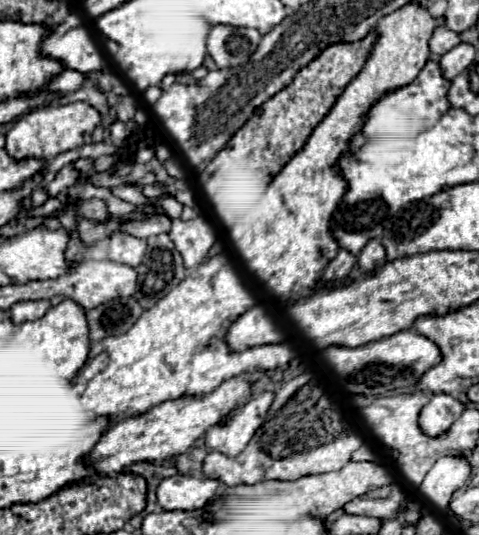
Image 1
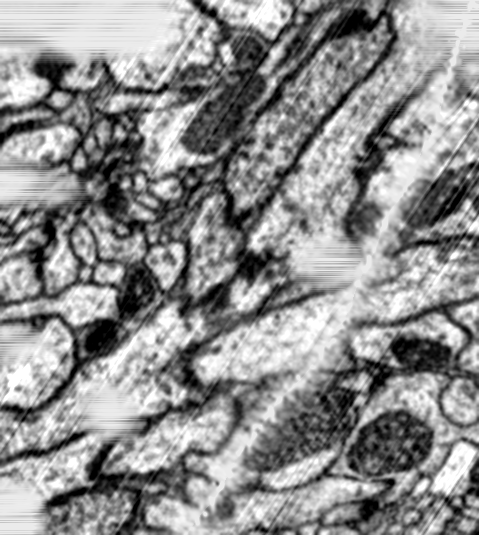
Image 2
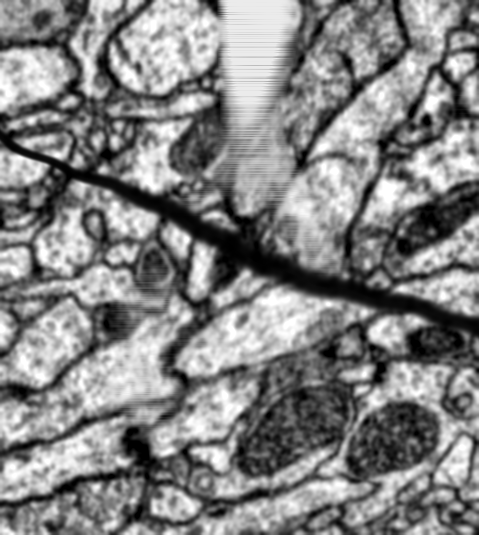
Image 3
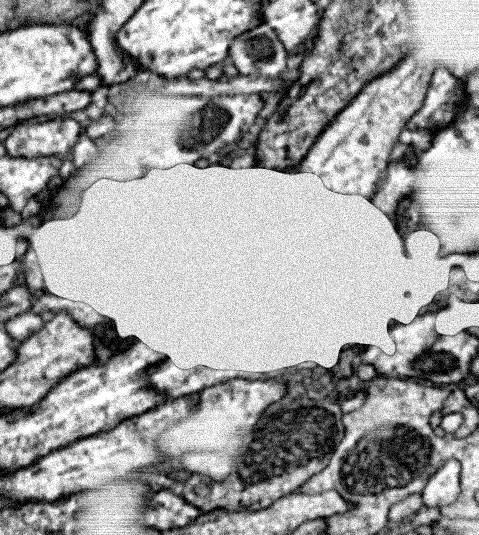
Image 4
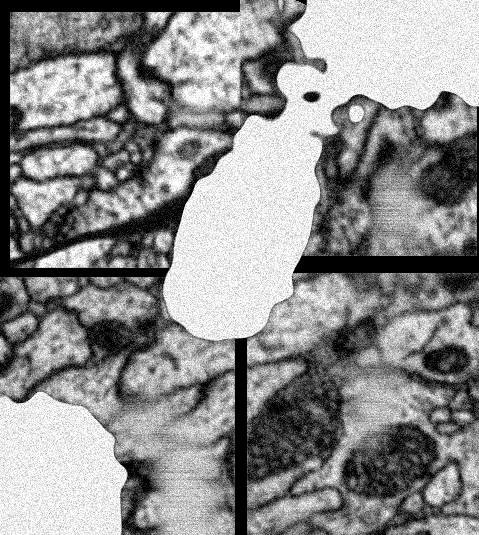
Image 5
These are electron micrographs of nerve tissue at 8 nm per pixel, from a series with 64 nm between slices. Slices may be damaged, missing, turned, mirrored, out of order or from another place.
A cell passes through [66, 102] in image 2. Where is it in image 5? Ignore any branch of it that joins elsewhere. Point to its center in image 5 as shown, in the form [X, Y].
[120, 115]

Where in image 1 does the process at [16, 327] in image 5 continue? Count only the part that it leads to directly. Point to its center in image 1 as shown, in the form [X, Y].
[25, 310]

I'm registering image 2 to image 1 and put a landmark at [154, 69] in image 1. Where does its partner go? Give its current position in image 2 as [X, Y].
[165, 65]

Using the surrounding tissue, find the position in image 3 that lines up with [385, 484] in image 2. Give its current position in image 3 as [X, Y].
[387, 478]

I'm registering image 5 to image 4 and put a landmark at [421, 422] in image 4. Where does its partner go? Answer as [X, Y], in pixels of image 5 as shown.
[424, 418]

